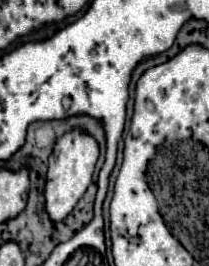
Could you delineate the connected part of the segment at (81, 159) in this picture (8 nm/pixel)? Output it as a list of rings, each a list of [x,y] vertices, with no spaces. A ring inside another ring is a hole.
[[[80,130],[64,134],[54,144],[54,150],[48,160],[48,182],[46,182],[46,192],[44,192],[44,196],[46,196],[44,206],[46,206],[46,212],[52,222],[64,220],[74,210],[78,200],[84,196],[88,184],[92,182],[92,172],[94,172],[98,154],[100,154],[100,150],[98,150],[96,140],[82,134]]]

